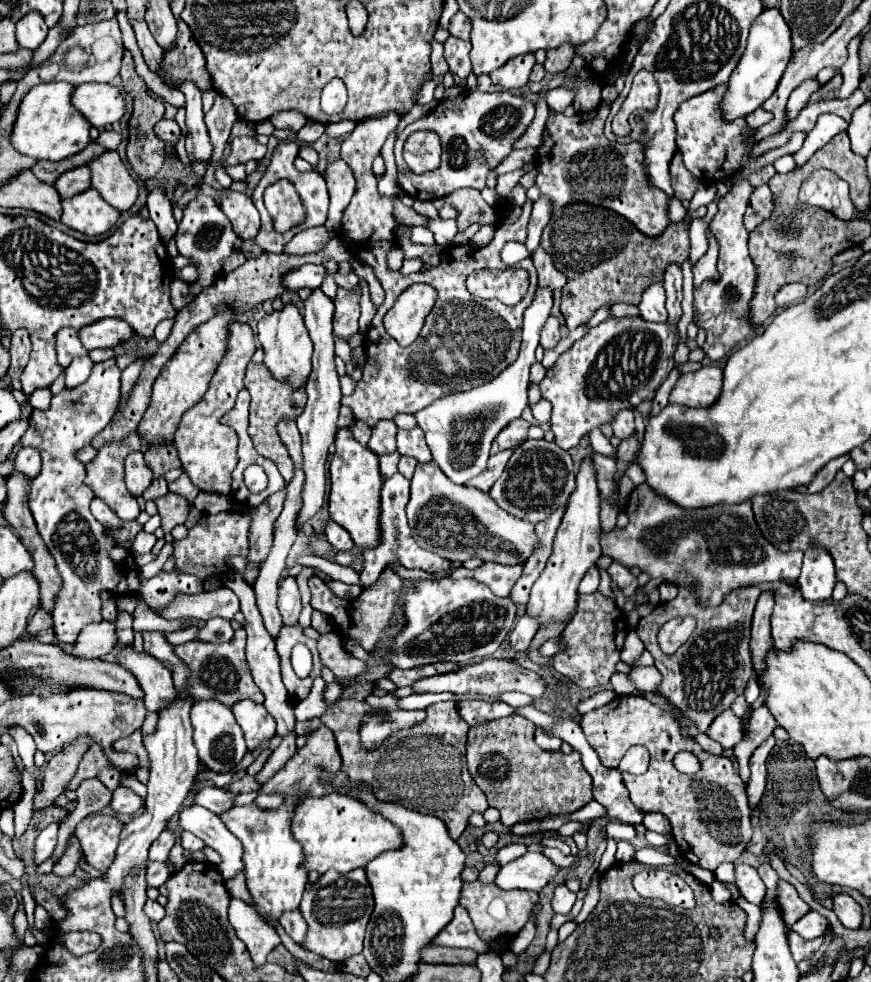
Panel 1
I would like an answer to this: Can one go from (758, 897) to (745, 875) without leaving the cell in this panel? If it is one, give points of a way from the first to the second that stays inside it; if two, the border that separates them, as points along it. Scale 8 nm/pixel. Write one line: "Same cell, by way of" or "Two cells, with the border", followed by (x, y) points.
Same cell, by way of (747, 886)

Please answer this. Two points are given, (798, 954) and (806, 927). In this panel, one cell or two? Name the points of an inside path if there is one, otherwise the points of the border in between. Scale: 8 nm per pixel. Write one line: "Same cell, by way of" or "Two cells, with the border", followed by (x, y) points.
Two cells, with the border (791, 929), (793, 930), (793, 932), (796, 932), (798, 935), (800, 935), (800, 937), (803, 937), (807, 940), (817, 939), (818, 937), (824, 936)

